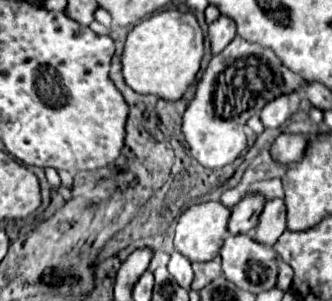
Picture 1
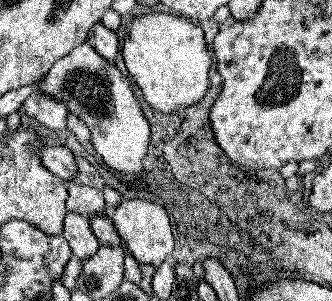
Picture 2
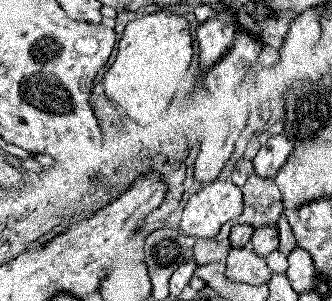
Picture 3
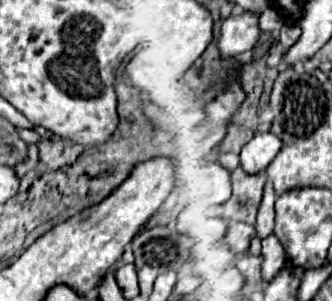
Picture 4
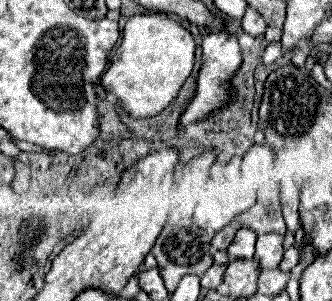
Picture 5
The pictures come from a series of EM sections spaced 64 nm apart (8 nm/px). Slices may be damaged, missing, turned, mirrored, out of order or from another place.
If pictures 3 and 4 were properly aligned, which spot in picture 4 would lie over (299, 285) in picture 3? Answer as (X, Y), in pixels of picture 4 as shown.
(268, 279)

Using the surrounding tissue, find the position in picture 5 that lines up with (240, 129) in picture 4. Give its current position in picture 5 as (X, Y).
(237, 139)

